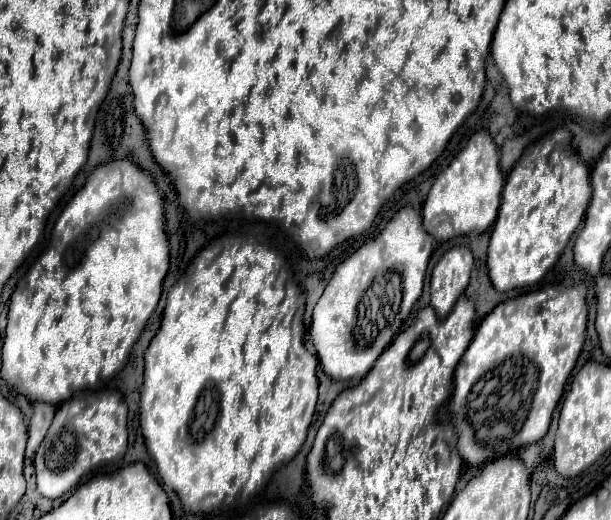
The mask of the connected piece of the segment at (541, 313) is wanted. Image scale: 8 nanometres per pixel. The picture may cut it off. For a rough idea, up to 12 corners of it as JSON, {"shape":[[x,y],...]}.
{"shape":[[584,282],[498,304],[448,412],[480,466],[544,438],[584,346]]}

